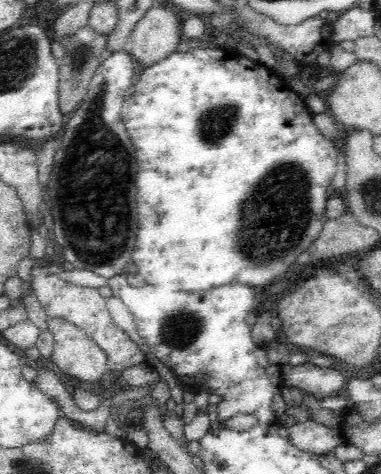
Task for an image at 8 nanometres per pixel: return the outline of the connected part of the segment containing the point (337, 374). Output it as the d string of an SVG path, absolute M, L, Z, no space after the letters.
M312 364L302 366L280 366L276 370L282 376L282 388L294 386L304 394L312 394L314 398L332 398L342 396L342 388L348 386L348 378L344 378L342 370L334 368L318 368Z

